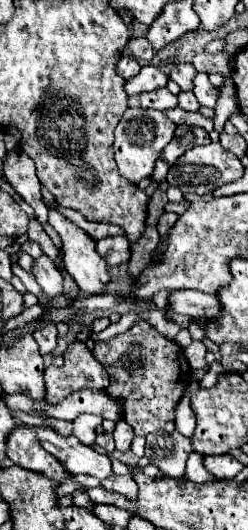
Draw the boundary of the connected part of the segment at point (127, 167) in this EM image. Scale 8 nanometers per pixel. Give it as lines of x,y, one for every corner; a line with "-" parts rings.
126,109
124,117
120,119
114,135
114,159
118,163
120,175
128,181
138,183
144,177
150,177
154,171
154,161
158,159
160,151
172,141
176,125
166,117
164,111
156,109

